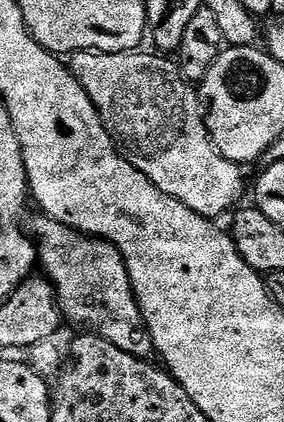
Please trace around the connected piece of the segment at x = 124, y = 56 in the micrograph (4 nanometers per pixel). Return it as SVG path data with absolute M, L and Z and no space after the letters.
M144 51L74 52L70 57L70 67L86 94L90 94L90 102L94 102L104 127L112 133L117 145L123 149L132 165L146 174L146 178L150 178L158 190L162 190L162 194L170 194L170 198L182 202L182 206L190 206L190 210L199 216L220 218L216 216L223 212L231 213L244 196L241 165L222 158L218 146L214 146L204 121L202 97L184 79L179 63L167 55L151 56Z

